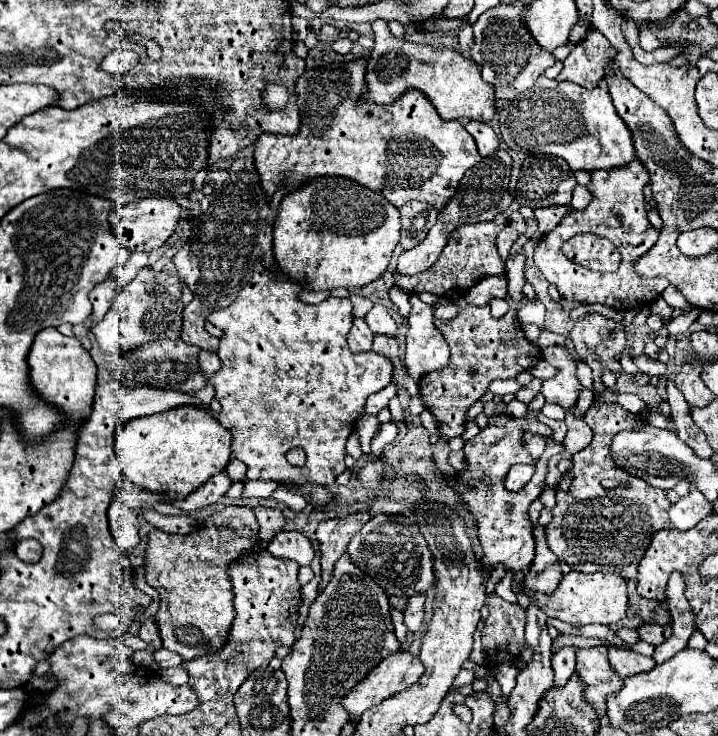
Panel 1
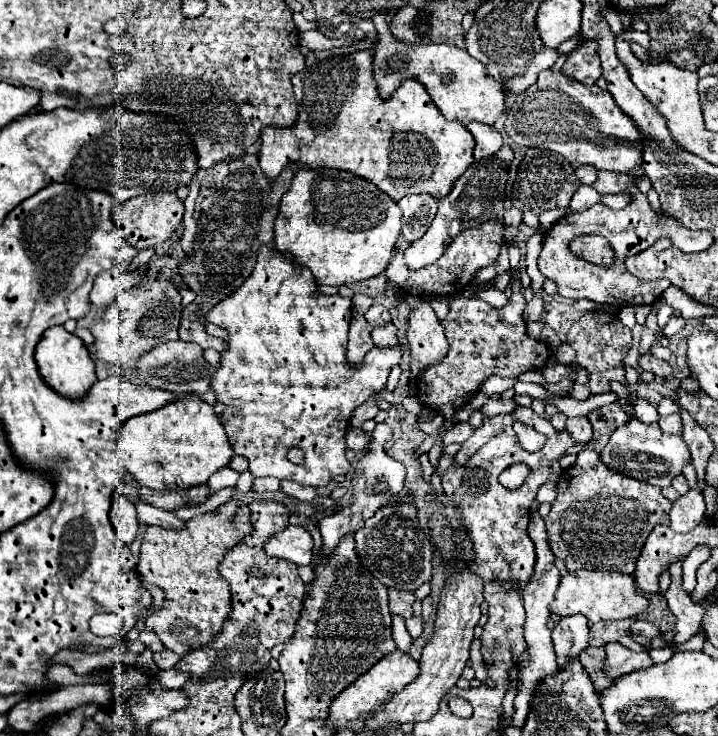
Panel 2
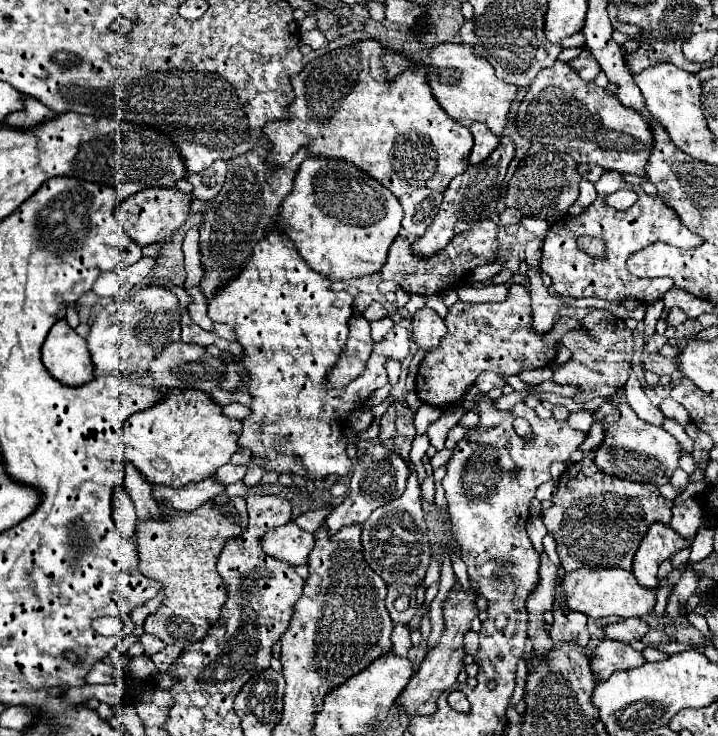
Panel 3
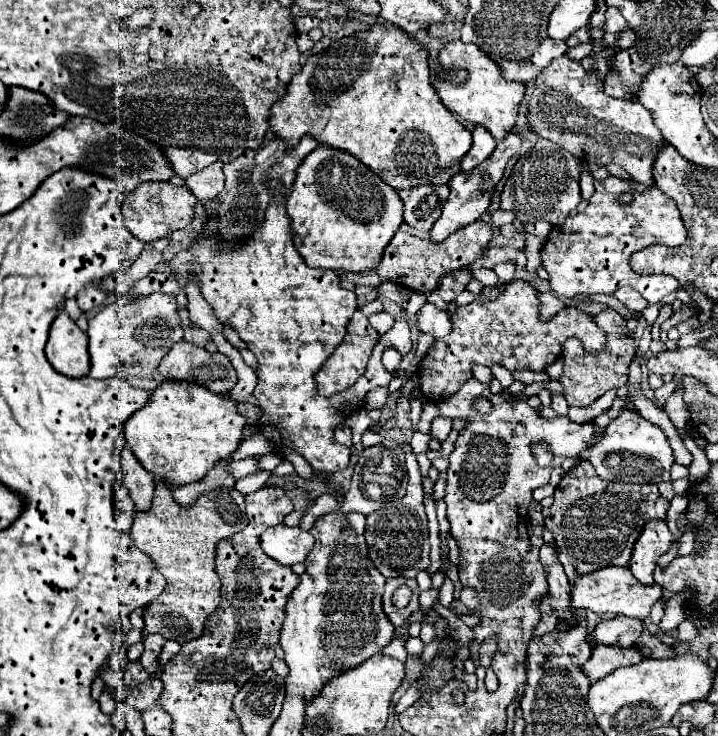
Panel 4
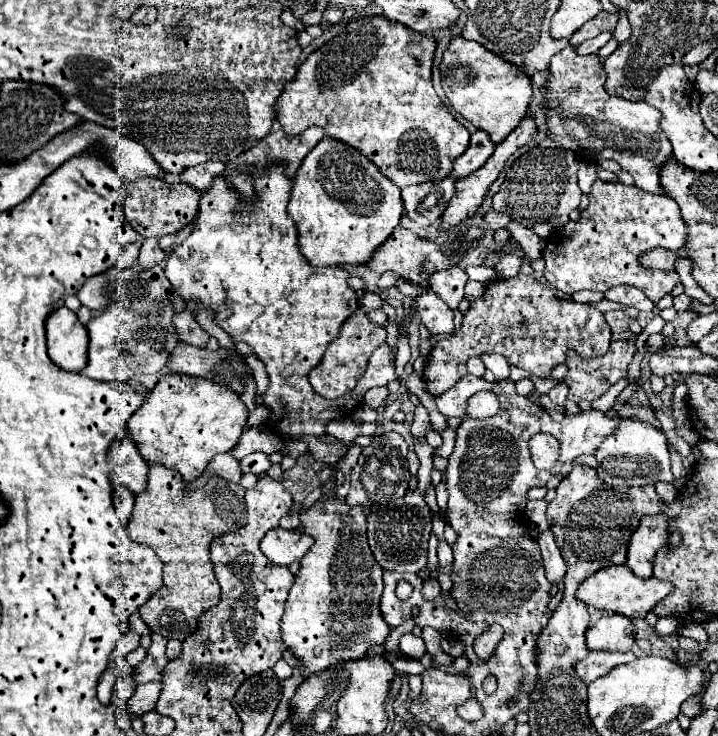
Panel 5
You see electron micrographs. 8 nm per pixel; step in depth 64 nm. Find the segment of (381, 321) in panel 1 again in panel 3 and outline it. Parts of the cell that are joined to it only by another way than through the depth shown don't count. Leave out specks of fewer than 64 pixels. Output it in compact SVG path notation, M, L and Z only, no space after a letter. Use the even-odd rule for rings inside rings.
M372 302L372 304L364 310L364 316L366 316L368 320L382 320L382 318L388 316L388 312L386 312L386 308L384 308L382 304Z

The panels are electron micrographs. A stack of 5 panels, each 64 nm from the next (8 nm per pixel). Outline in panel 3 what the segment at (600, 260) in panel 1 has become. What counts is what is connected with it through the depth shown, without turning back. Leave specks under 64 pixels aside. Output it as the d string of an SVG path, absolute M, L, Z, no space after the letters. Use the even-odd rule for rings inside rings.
M582 236L578 238L578 248L582 252L586 252L592 258L604 258L606 256L606 246L600 238L590 238L590 236Z

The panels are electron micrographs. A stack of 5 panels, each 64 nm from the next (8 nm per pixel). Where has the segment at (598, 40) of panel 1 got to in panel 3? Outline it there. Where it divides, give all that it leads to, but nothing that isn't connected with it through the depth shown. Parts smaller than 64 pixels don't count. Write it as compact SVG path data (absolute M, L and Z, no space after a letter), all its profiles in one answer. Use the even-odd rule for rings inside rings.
M586 46L582 48L582 52L580 52L576 58L572 58L572 60L568 62L568 66L570 66L572 70L576 70L578 76L580 76L584 82L592 82L592 80L596 78L596 74L600 72L598 60L592 56L592 52L590 52Z

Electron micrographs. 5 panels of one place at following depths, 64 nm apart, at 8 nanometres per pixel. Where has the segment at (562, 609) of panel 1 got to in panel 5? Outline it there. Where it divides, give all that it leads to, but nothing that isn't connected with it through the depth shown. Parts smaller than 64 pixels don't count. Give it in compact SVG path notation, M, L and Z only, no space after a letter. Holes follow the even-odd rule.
M608 566L608 568L602 568L600 572L594 572L592 576L588 576L576 590L576 598L598 610L608 610L608 612L622 614L628 618L646 618L646 614L662 598L666 598L672 590L674 590L672 584L668 584L664 580L656 580L654 576L648 580L636 578L628 566Z

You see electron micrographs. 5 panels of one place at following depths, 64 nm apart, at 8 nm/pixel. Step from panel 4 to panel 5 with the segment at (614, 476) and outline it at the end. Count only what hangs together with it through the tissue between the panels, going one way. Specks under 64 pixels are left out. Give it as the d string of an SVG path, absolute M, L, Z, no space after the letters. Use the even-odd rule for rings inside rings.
M620 418L614 432L596 450L596 472L608 486L646 486L656 482L674 482L670 472L670 450L662 430L652 424Z

